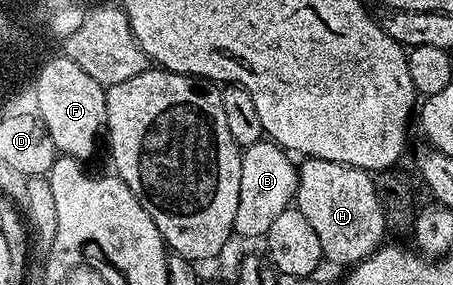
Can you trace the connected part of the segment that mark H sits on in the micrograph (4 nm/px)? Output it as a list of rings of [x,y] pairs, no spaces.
[[[306,158],[301,163],[297,165],[296,207],[300,214],[304,214],[304,218],[308,218],[312,230],[316,230],[323,257],[329,263],[331,260],[334,264],[353,266],[383,247],[388,235],[375,177],[363,168],[340,162]]]

